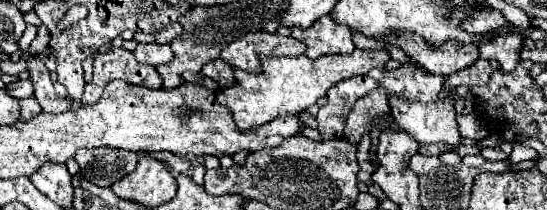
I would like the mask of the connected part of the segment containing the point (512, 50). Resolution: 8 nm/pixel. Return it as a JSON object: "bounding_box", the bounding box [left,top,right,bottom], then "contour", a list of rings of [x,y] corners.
{"bounding_box":[478,32,522,72],"contour":[[[510,32],[498,34],[494,40],[478,44],[478,50],[480,50],[480,58],[496,60],[504,72],[510,72],[520,62],[522,36]]]}

